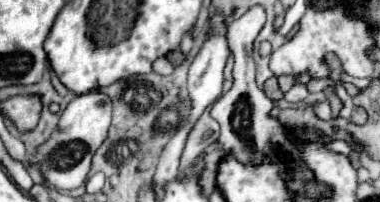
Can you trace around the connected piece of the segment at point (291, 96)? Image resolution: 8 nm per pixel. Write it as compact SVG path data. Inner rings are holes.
M295 83L295 85L285 93L285 101L299 103L299 101L303 101L307 95L309 95L309 91L307 91L307 83Z

